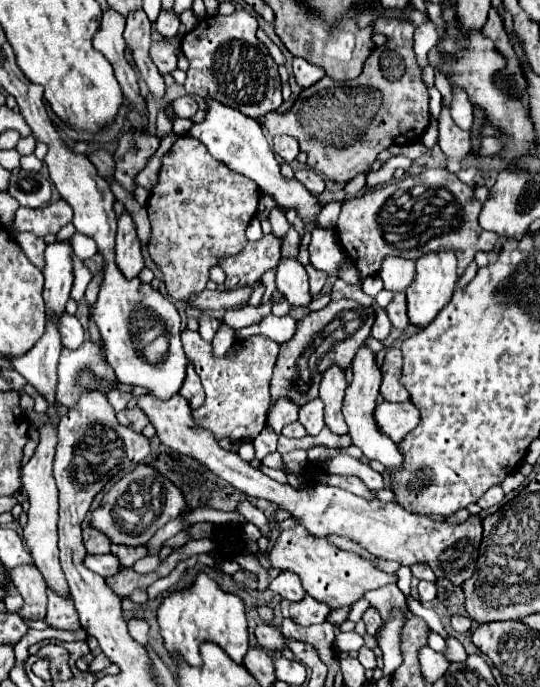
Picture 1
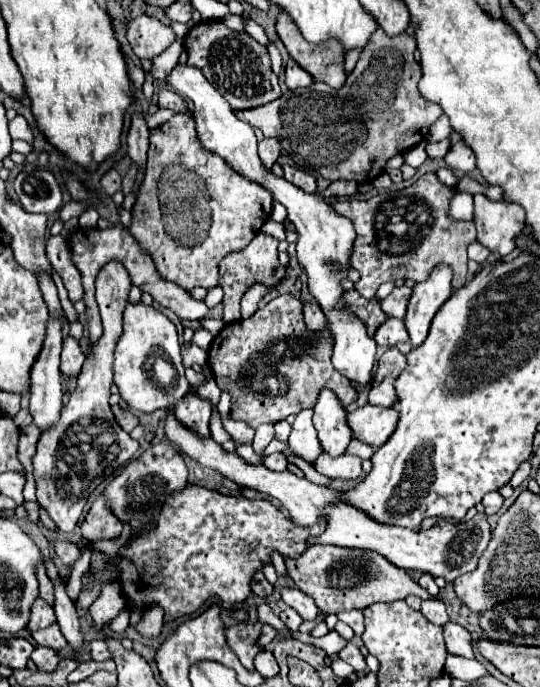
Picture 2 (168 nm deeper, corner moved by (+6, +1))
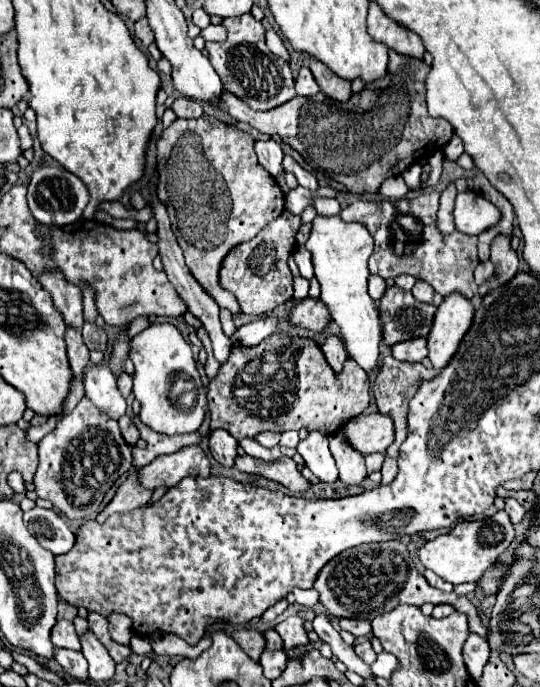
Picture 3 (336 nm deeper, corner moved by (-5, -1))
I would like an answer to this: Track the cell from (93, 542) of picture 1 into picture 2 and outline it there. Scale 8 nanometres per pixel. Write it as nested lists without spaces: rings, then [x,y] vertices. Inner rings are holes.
[[[98,496],[94,500],[94,504],[88,510],[80,528],[82,528],[82,536],[86,540],[92,540],[92,542],[94,540],[114,540],[122,532],[120,520],[108,510],[102,496]]]

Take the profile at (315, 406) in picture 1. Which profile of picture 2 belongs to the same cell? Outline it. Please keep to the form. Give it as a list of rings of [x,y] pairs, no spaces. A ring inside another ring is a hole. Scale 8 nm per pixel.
[[[310,408],[296,414],[296,420],[292,424],[292,434],[288,438],[290,450],[310,464],[314,464],[314,460],[322,454],[316,428],[312,426],[312,416],[314,416],[314,410]]]

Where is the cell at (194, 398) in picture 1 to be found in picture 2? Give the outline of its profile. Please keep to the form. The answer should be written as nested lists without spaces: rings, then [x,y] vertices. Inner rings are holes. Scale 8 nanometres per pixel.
[[[188,390],[180,402],[174,406],[176,418],[194,432],[202,436],[210,436],[208,420],[210,420],[210,402],[206,402],[196,390]]]

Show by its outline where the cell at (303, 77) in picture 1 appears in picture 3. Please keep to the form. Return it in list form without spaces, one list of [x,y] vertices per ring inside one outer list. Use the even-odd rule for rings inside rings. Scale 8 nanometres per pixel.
[[[307,64],[301,68],[301,72],[299,72],[297,80],[295,80],[295,92],[299,96],[315,96],[319,92],[319,86],[317,86],[317,82],[315,82],[315,78],[313,78]]]

